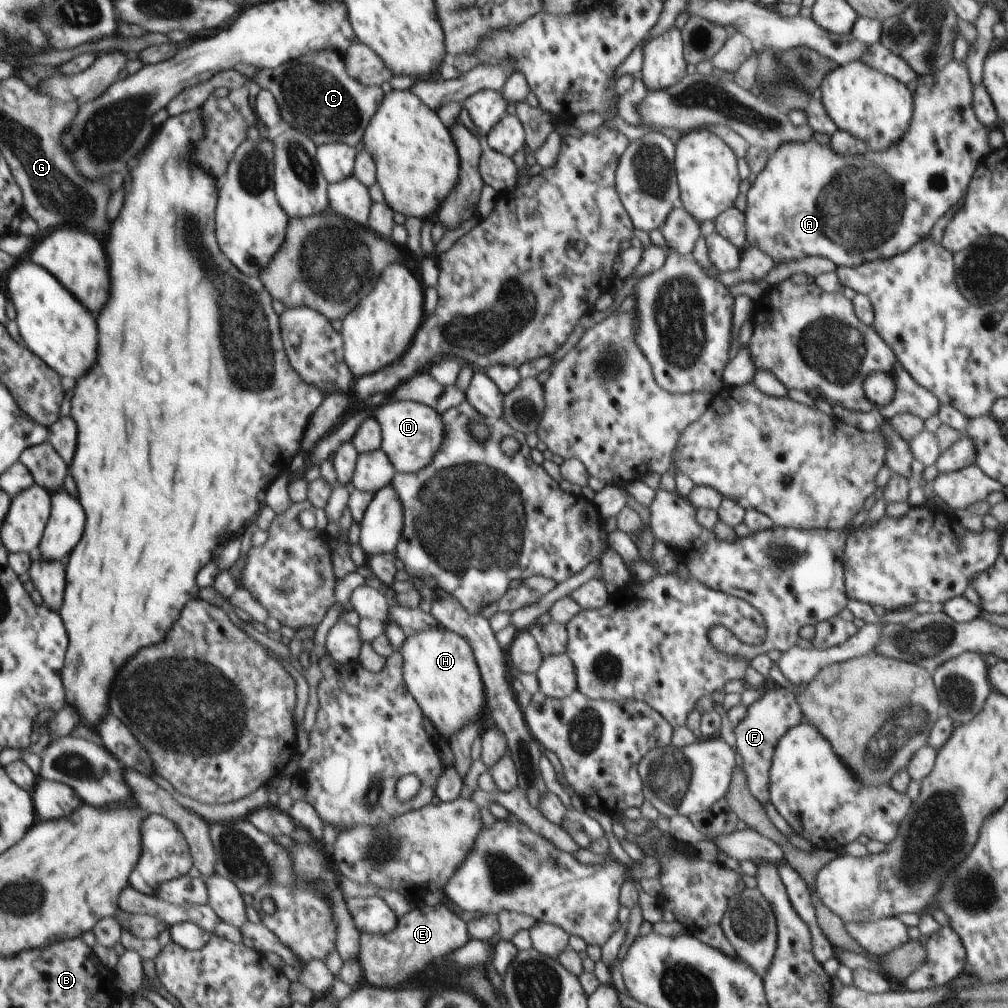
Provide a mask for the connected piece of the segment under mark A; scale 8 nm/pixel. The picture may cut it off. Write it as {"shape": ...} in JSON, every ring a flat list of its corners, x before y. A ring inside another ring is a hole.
{"shape":[[950,61,945,67,936,69,928,74,918,76,917,88,913,93,913,117,911,125,907,128,902,139,895,142,895,145,888,147,880,154,872,154,868,150,860,155,839,155,831,144,821,144,813,137,807,143,801,141,789,141,782,143,764,166,764,169,757,174,747,193,747,209,744,212,746,221,747,242,746,246,757,246,766,254,769,254,775,264,794,261,809,256,826,257,835,262,838,267,855,267,865,262,872,262,876,259,889,259,897,254,908,252,912,246,929,236,932,226,942,218,950,208,954,208,958,200,965,198,969,189,970,181,976,172,979,162,992,151,988,145,988,135,993,128,984,126,976,116,973,107,973,84,969,77,967,64,964,61],[866,214,866,222,856,222,860,216]]}

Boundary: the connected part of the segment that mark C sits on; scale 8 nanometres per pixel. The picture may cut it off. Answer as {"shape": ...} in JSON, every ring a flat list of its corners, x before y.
{"shape":[[318,51,285,62,275,69,258,69,255,79,274,95,283,120,318,144,341,142,361,147,370,119,385,97,380,87,364,86,346,70,344,55]]}

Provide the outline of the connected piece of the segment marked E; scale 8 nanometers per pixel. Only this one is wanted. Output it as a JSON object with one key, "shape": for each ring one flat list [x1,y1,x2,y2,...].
{"shape":[[446,905,415,908,400,918,398,926,386,935,362,933,358,961,368,984,381,989,396,989,416,974,424,972,428,964,432,964,430,960,444,959,469,940,467,923]]}

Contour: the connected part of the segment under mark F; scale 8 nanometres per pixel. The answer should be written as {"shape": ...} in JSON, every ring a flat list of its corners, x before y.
{"shape":[[785,687,763,691,760,700,751,704,746,716,734,725,732,743,737,754,742,756,742,768,747,778,749,791,761,803,769,801,769,772,776,745,792,727,804,720,803,712,794,693]]}

